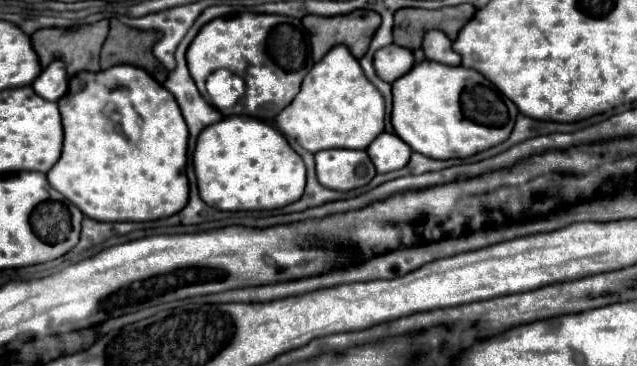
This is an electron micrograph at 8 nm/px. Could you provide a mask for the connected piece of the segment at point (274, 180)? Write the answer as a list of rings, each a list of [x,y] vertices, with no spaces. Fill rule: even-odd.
[[[227,116],[219,120],[219,124],[207,126],[199,134],[193,152],[193,168],[201,200],[217,210],[273,210],[299,200],[305,188],[305,164],[301,156],[289,146],[285,136],[277,128],[249,116]]]

